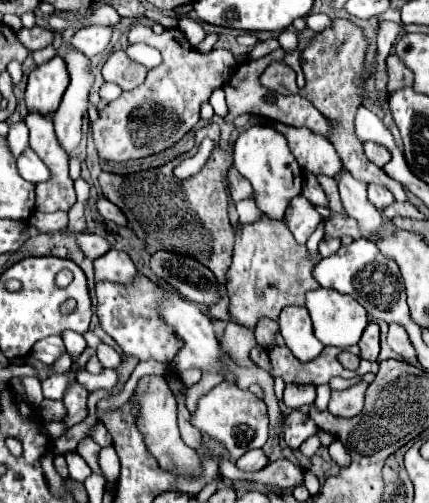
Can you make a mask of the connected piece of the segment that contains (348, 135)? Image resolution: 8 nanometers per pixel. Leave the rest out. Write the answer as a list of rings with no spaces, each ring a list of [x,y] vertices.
[[[337,19],[331,29],[323,31],[323,35],[319,33],[301,53],[301,67],[303,67],[305,81],[307,81],[305,87],[301,89],[301,95],[305,95],[305,99],[309,99],[329,121],[333,121],[337,125],[337,129],[331,137],[331,143],[335,145],[337,153],[341,155],[343,167],[349,169],[349,173],[355,179],[359,179],[363,183],[375,183],[375,185],[387,187],[395,195],[397,201],[409,201],[401,183],[393,181],[389,175],[385,175],[383,169],[379,169],[375,163],[371,163],[365,157],[363,143],[357,139],[357,135],[353,131],[355,129],[353,127],[355,111],[359,109],[359,105],[363,105],[363,83],[367,79],[367,69],[363,65],[365,47],[367,47],[367,39],[363,35],[363,29],[359,29],[351,21]]]

